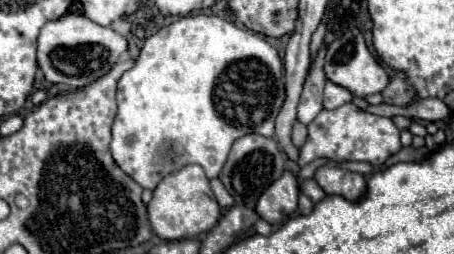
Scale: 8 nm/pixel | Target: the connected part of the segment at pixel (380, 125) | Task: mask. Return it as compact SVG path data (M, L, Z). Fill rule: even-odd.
M351 102L339 106L337 110L323 110L319 116L307 126L309 136L307 142L301 146L299 166L313 162L315 158L329 158L329 160L355 160L355 162L369 162L375 170L383 166L383 162L401 150L399 130L391 122L391 118L367 114L353 106Z

